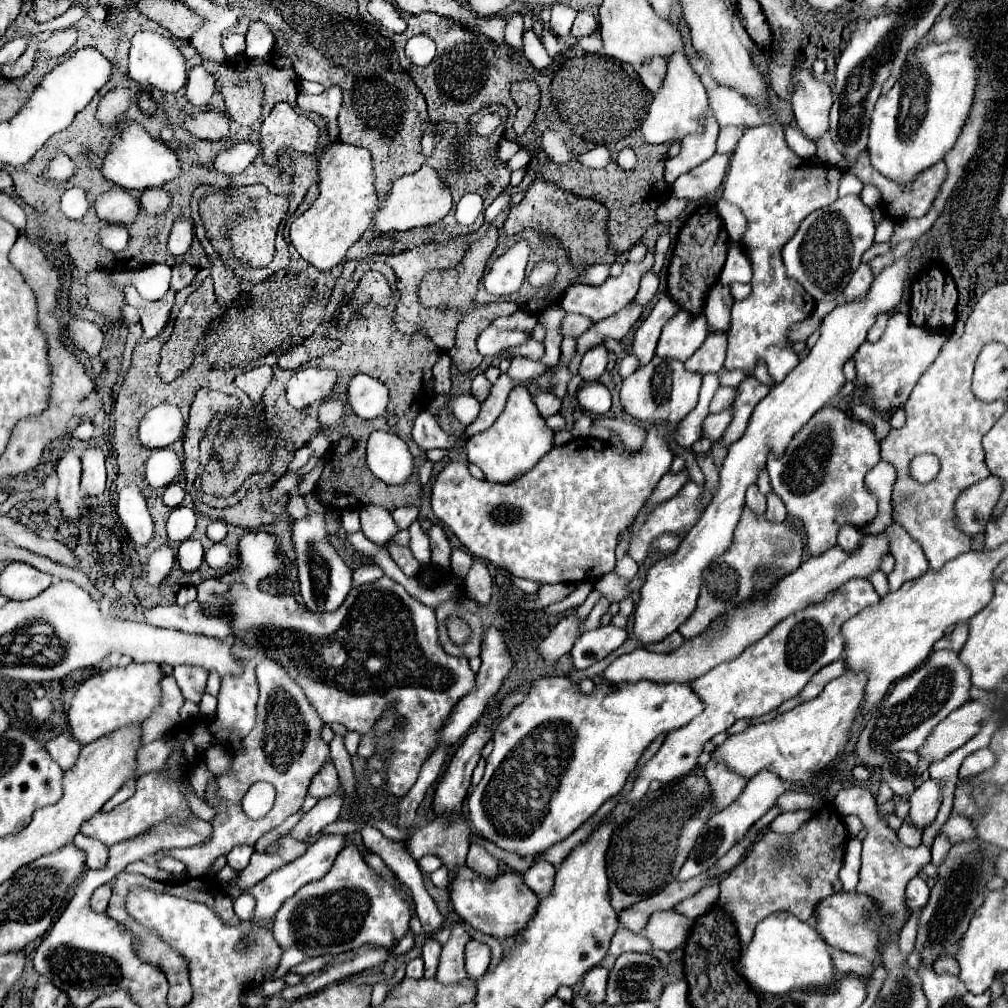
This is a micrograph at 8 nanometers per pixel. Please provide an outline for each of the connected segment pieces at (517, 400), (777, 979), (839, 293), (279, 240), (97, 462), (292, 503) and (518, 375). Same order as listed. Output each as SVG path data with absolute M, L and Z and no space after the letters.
M517 386L511 390L507 404L495 424L467 440L467 458L471 464L477 464L483 470L485 480L509 484L527 474L553 448L551 438L553 430L549 430L545 420L539 416L533 394L527 388Z
M775 912L757 924L753 940L735 958L735 970L751 986L769 992L785 994L801 988L827 988L835 978L829 948L811 924L795 918L789 912Z
M847 196L837 198L833 204L809 214L795 236L783 246L783 266L787 278L797 280L815 300L835 300L843 298L843 290L857 270L863 252L873 244L875 222L871 208L867 208L861 198Z
M282 234L276 237L275 254L266 268L251 268L251 270L283 270L289 266L290 253L287 242Z
M87 448L81 454L81 490L87 496L99 496L105 490L105 460L99 448Z
M291 496L287 502L287 514L295 520L295 518L303 518L303 514L307 514L307 508L303 506L303 498L301 496Z
M513 358L511 360L511 368L509 368L509 376L513 380L529 380L529 378L539 378L541 374L545 374L549 370L549 366L545 366L543 362L533 362L533 360L527 360L527 358Z

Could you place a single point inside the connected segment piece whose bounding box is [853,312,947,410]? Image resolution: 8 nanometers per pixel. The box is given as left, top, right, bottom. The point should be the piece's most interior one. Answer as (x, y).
(890, 367)

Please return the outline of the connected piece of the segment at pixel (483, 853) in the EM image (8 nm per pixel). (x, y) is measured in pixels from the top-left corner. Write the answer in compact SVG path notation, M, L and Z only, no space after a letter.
M471 844L467 854L467 866L487 878L493 878L499 872L499 860L491 856L481 844Z

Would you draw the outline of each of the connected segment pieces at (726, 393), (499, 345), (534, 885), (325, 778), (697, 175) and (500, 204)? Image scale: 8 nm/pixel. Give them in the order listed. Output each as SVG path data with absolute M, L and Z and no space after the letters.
M717 388L711 406L709 406L709 414L719 414L723 410L727 410L731 406L731 398L735 398L735 388Z
M489 326L477 340L477 350L481 356L497 356L507 346L525 344L531 338L529 332L517 332L517 330L495 330L495 326Z
M537 862L535 866L531 866L523 874L523 880L535 894L549 894L551 886L553 886L553 876L555 876L555 866L553 864Z
M327 760L327 764L323 764L323 768L315 774L315 778L309 784L307 794L313 798L321 798L327 794L333 794L337 790L337 770L333 766L331 760Z
M713 154L697 168L681 174L673 182L673 194L677 198L689 198L701 202L711 200L717 194L719 186L723 184L729 164L731 164L731 154Z
M506 193L500 194L492 204L485 210L484 221L492 223L496 216L506 208L510 200L510 197Z

